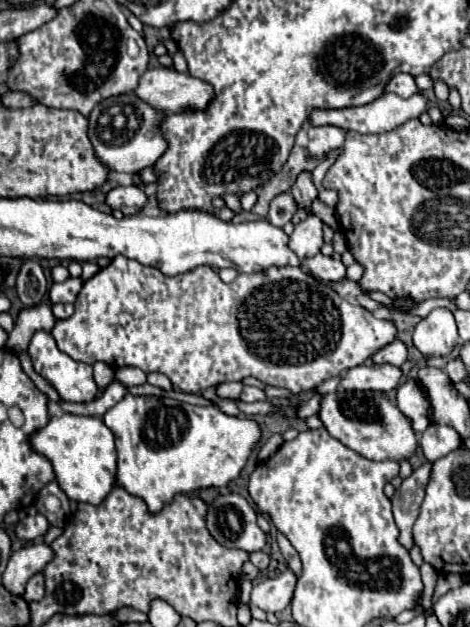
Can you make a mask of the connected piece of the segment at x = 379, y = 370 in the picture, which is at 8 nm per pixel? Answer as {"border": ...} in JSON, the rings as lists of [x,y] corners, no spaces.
{"border":[[[375,364],[375,366],[355,366],[341,376],[341,390],[377,390],[389,392],[397,388],[401,378],[401,370],[391,364]]]}

